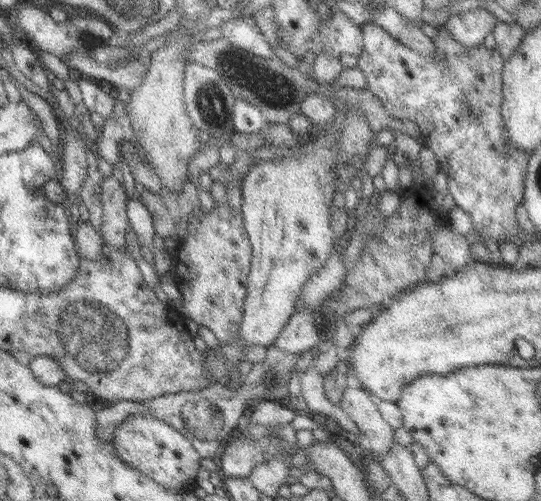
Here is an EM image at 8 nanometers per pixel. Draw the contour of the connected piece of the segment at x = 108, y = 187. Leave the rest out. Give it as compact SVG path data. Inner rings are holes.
M111 175L98 183L102 205L100 238L103 246L124 247L125 229L129 227L125 211L127 196L120 183Z

